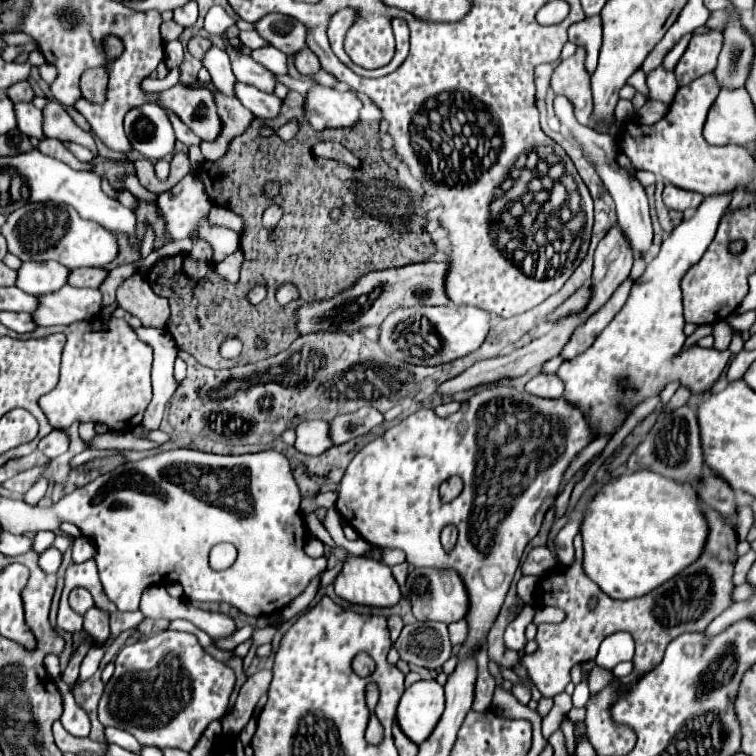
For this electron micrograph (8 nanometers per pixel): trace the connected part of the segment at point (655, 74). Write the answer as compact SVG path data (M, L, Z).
M657 67L651 73L647 73L647 87L649 87L649 99L657 101L673 101L677 91L675 73L667 71L665 67Z

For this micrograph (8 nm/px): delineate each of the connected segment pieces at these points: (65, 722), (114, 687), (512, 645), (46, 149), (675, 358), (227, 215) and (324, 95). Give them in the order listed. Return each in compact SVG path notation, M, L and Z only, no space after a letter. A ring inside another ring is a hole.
M55 677L55 683L57 683L57 689L63 697L63 715L61 715L61 725L75 737L87 737L89 735L89 729L91 729L91 723L89 723L89 715L75 703L73 699L73 693L71 693L71 687L59 677Z
M163 631L159 635L159 641L151 647L145 643L135 643L129 647L129 653L123 657L119 655L117 669L109 683L105 685L105 691L99 701L99 721L105 727L117 727L127 733L131 733L141 745L153 745L153 747L177 747L183 751L191 751L199 737L203 735L205 727L221 719L225 715L229 697L235 685L235 673L223 665L221 661L213 659L191 633L181 631Z
M523 605L521 613L509 623L507 631L505 631L505 645L513 651L523 651L525 649L525 627L527 623L533 621L533 615L535 615L535 609L533 605Z
M43 139L43 141L39 141L37 149L39 149L41 153L49 155L49 157L55 157L55 159L71 165L74 170L92 171L93 169L91 163L81 163L81 161L77 161L77 159L73 157L73 153L71 153L69 149L65 149L65 145L63 145L59 139Z
M733 193L705 197L695 215L675 227L673 233L663 241L659 255L633 283L627 303L609 323L609 327L605 327L605 331L597 337L597 343L593 343L585 355L577 355L559 367L557 375L565 383L565 397L583 409L597 435L617 431L639 401L657 395L667 383L681 381L681 385L689 387L693 393L703 393L711 391L713 383L725 369L731 351L701 349L697 345L683 351L685 321L679 281L707 251L731 197ZM621 377L629 377L631 389L623 391L619 387ZM617 401L623 401L627 411L619 409Z
M213 205L211 213L209 213L209 219L211 219L211 223L215 223L215 225L225 225L225 227L237 231L237 233L239 233L241 227L243 227L243 223L241 223L241 219L239 219L237 215L233 215L229 209L217 207L217 205Z
M313 85L305 97L305 119L315 131L331 127L351 127L359 119L361 101L353 91L339 91L325 85Z

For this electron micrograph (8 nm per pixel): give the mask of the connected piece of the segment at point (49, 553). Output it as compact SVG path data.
M49 547L45 553L41 553L39 557L39 567L45 571L45 573L57 573L61 565L61 553L55 549L55 547Z

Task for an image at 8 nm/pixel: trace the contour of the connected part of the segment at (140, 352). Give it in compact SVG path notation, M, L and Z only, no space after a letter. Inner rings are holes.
M117 317L77 321L61 329L39 327L29 335L45 337L57 331L67 335L61 361L61 379L53 391L39 399L39 407L43 409L51 427L63 429L73 421L91 421L105 423L111 431L131 431L135 425L139 425L151 401L151 345L143 343L131 325Z

